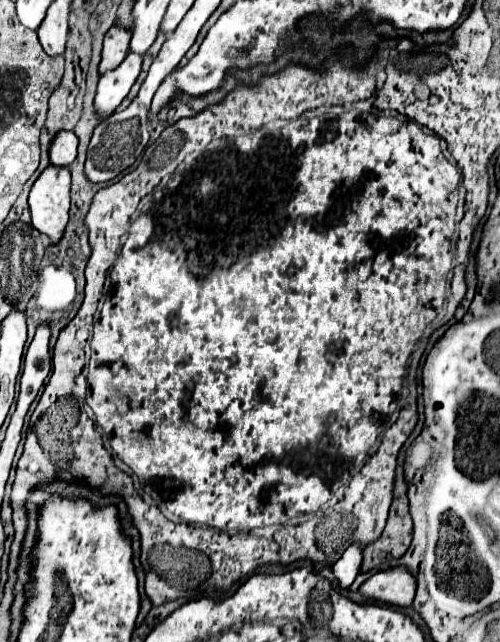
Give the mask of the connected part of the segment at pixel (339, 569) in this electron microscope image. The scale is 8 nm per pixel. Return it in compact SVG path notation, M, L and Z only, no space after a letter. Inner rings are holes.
M353 544L349 550L345 550L345 554L333 564L333 576L339 584L341 590L349 588L359 572L359 566L361 566L361 552L363 552L363 546L359 544Z

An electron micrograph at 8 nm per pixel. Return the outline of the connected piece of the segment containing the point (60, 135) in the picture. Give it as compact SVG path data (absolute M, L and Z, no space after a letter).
M61 130L55 134L49 146L49 158L55 166L69 166L77 156L77 136L69 130Z

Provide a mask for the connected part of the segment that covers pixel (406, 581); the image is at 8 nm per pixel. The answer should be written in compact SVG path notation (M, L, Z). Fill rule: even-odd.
M393 568L373 574L363 586L361 594L393 606L411 606L415 598L415 578L407 568Z

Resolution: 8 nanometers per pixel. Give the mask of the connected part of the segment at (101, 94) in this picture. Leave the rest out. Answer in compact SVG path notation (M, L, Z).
M129 52L129 56L119 68L105 72L99 78L99 88L97 88L93 106L97 116L101 116L101 120L113 114L121 104L121 100L129 94L135 78L141 72L141 62L143 62L141 56L133 56L133 52Z

